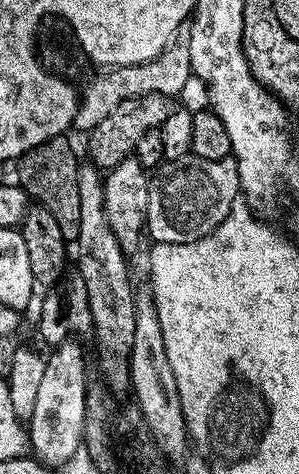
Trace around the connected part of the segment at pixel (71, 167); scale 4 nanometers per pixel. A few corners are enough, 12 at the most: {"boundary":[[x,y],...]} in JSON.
{"boundary":[[67,135],[20,157],[18,183],[64,241],[82,222],[81,161]]}

